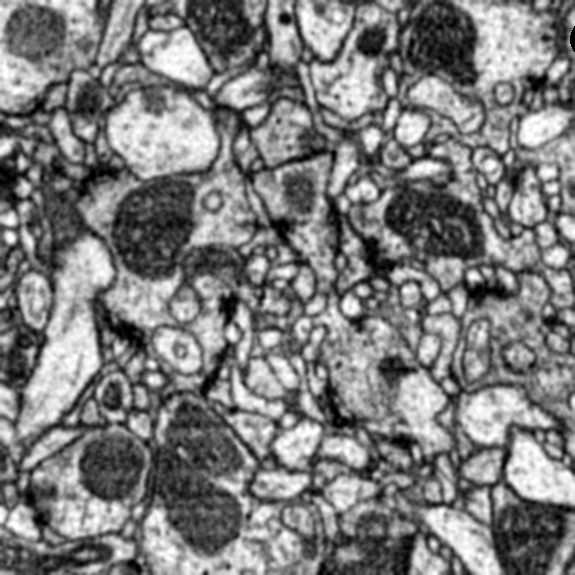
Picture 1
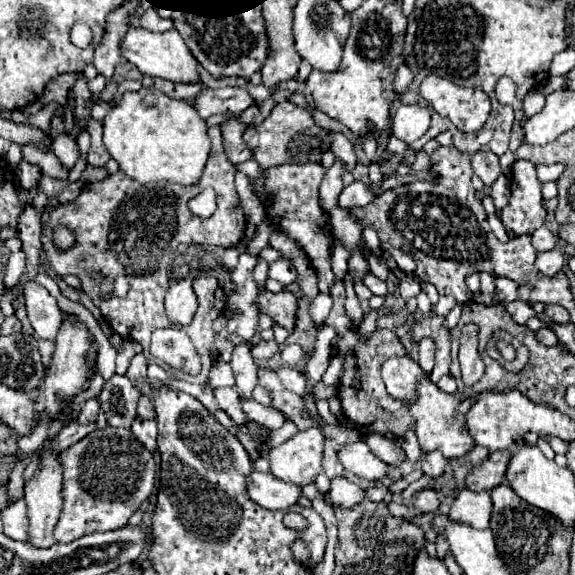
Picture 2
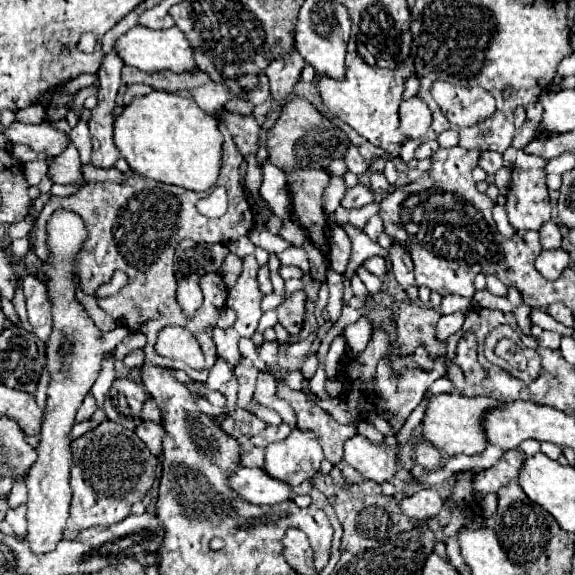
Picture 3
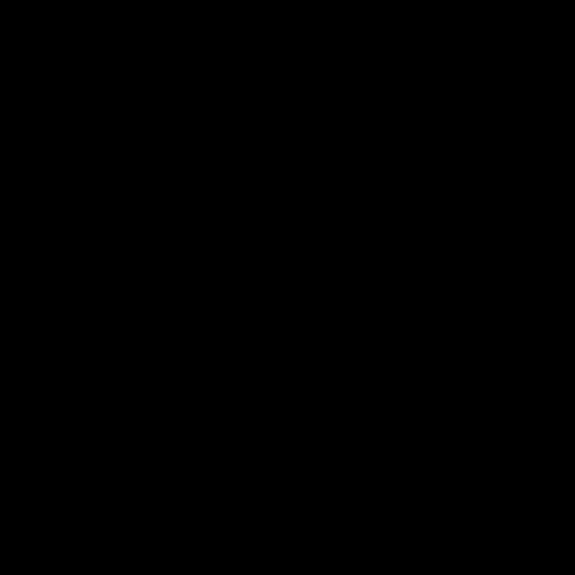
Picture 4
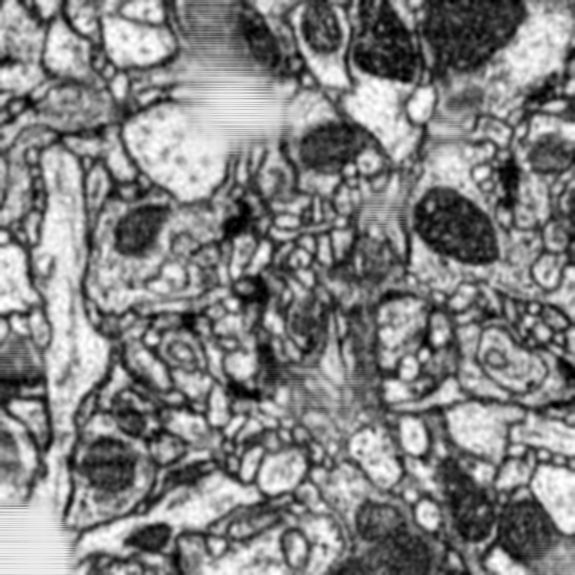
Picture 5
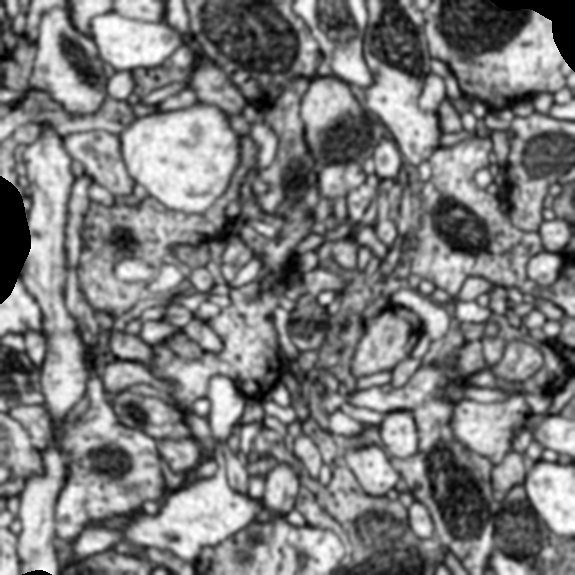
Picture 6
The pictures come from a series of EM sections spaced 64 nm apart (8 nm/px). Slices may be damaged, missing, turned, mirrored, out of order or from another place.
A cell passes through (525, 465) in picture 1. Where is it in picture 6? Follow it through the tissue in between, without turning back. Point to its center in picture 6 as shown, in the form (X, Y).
(567, 500)

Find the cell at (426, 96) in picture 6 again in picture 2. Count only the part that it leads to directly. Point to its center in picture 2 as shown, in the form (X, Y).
(409, 123)

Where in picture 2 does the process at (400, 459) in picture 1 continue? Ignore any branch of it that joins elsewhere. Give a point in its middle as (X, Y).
(388, 450)

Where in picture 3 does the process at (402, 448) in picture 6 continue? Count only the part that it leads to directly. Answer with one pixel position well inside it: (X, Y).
(430, 457)

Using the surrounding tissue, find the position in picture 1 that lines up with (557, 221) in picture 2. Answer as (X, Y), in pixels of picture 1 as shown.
(561, 216)

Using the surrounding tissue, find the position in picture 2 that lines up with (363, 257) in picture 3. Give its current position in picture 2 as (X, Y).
(362, 259)

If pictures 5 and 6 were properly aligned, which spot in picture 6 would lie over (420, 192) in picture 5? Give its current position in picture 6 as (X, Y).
(428, 191)

